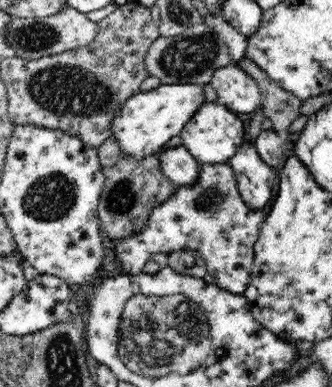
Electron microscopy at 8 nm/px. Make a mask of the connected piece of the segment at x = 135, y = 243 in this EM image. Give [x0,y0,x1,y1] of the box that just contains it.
[115,163,263,295]

